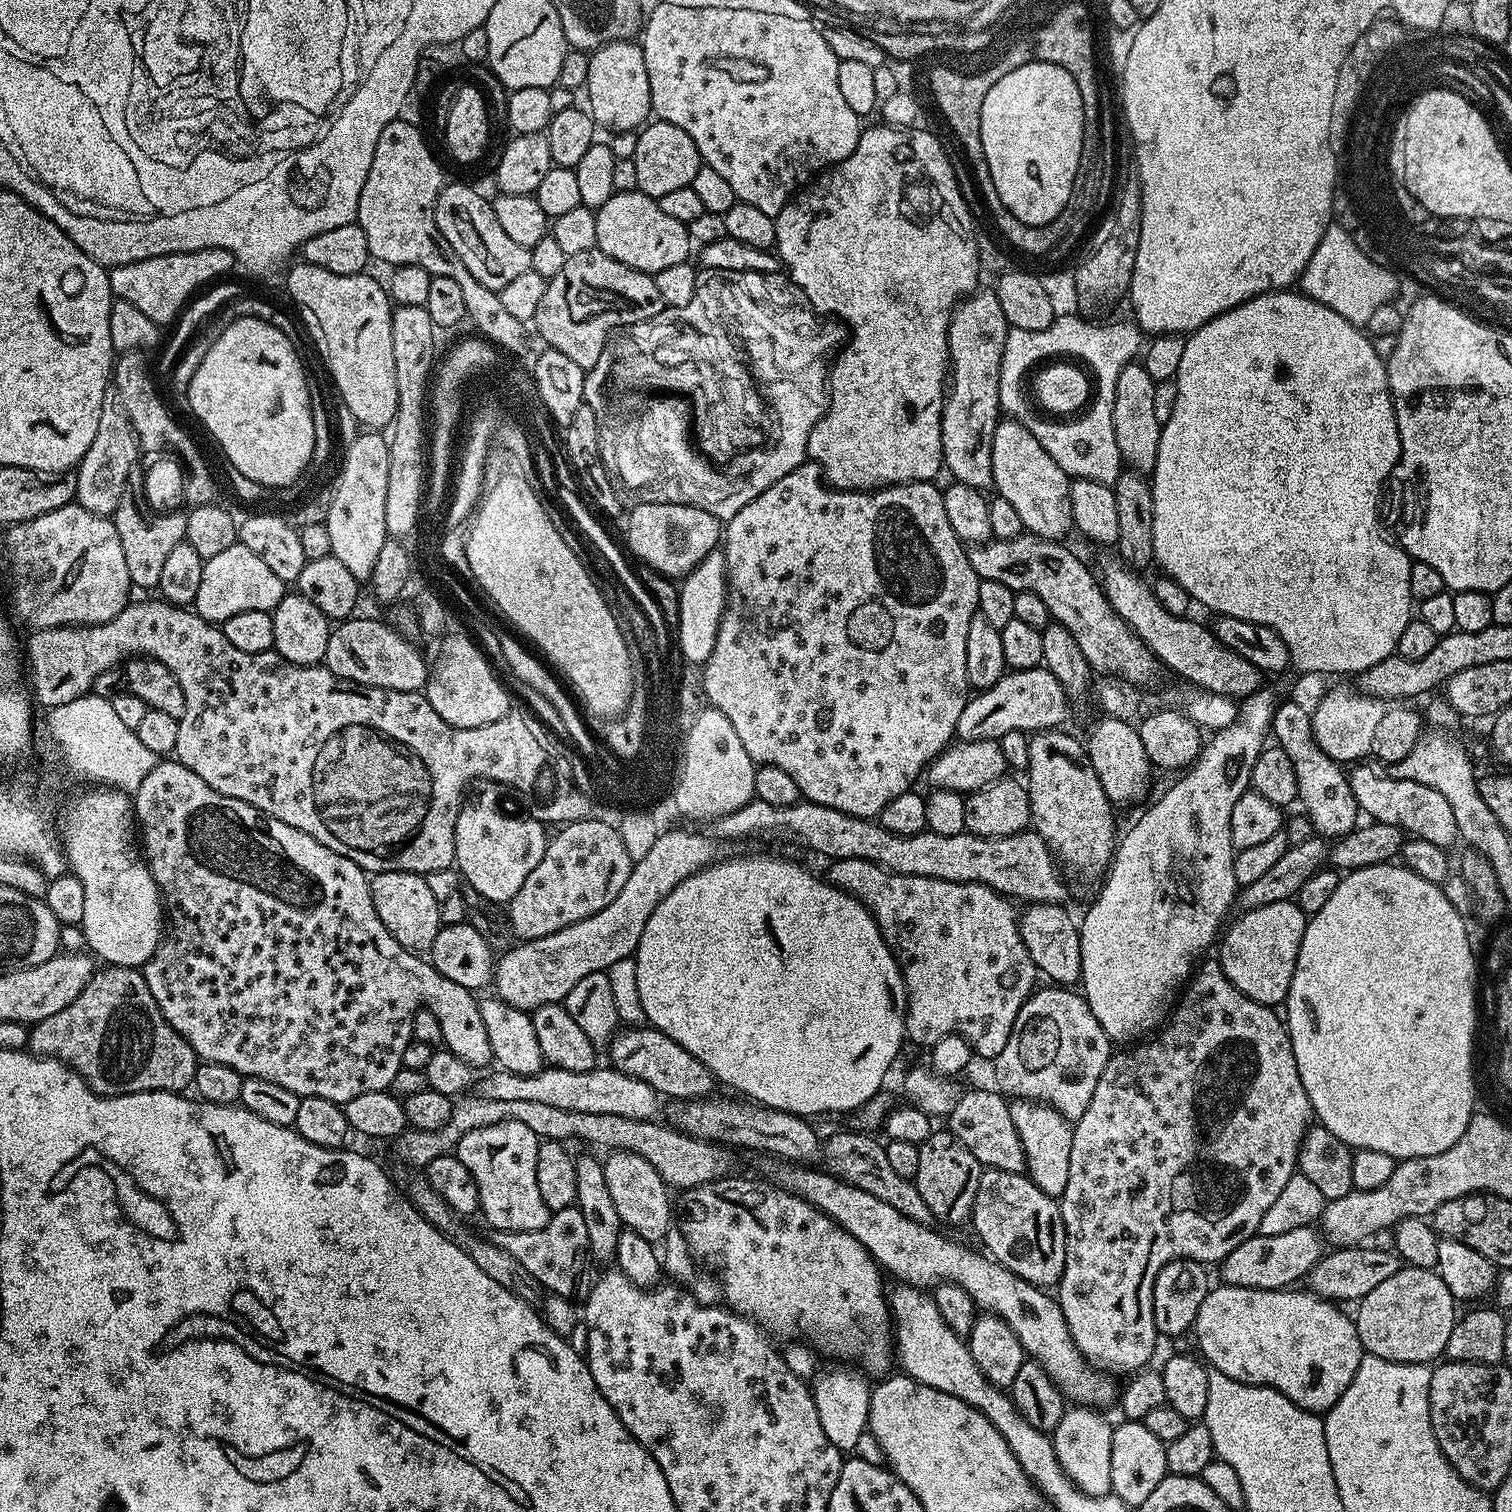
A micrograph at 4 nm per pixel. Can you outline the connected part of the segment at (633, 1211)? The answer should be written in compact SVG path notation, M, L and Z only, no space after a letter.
M616 1150L609 1160L603 1161L606 1174L606 1186L610 1190L610 1199L618 1210L618 1218L625 1229L634 1231L651 1242L659 1242L672 1224L672 1200L670 1189L663 1178L642 1158L634 1152Z

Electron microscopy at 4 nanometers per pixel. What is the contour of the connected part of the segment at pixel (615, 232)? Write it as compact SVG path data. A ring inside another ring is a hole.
M613 192L612 197L595 209L598 222L596 247L610 258L622 262L639 272L654 274L670 266L678 266L689 259L688 251L694 248L688 236L688 226L677 222L662 211L659 199L635 192Z

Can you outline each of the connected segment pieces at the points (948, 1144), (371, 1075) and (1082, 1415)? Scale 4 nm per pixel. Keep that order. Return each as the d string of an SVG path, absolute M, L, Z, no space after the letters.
M947 1130L933 1131L930 1138L920 1145L918 1154L918 1174L916 1175L916 1189L918 1194L930 1206L933 1217L937 1221L945 1220L948 1224L960 1224L969 1219L974 1206L974 1198L978 1194L980 1173L982 1166L962 1142Z
M175 758L161 759L154 766L154 770L150 770L146 774L146 778L142 778L142 782L134 793L134 807L136 809L138 832L142 837L142 855L154 882L160 887L162 903L166 913L166 927L160 937L160 944L154 950L154 954L150 959L143 964L142 971L146 978L146 986L150 986L150 994L154 994L154 1002L158 1002L158 1010L162 1010L166 1022L170 1022L172 1029L195 1050L197 1057L201 1061L209 1060L210 1062L218 1062L222 1066L230 1066L234 1070L238 1070L238 1074L245 1078L249 1076L266 1078L266 1082L275 1082L276 1085L283 1086L286 1090L290 1090L300 1097L330 1098L330 1102L343 1106L346 1102L350 1102L350 1098L358 1098L358 1094L386 1092L391 1089L394 1076L403 1067L402 1054L405 1053L405 1047L412 1040L412 1015L420 1011L423 1006L431 1010L434 1018L438 1018L438 1022L442 1022L443 1047L447 1051L453 1052L454 1055L471 1064L473 1069L476 1070L480 1070L483 1064L491 1065L493 1063L490 1037L487 1036L486 1025L482 1022L480 1000L477 997L472 997L475 996L473 989L466 986L458 986L458 982L450 982L450 978L438 974L438 970L423 955L414 953L408 948L403 948L393 938L390 930L386 930L386 926L382 926L382 918L378 918L378 910L374 910L374 898L372 897L369 873L365 872L364 869L357 866L354 862L350 862L350 858L346 858L342 854L334 854L334 850L322 846L322 842L310 838L310 834L306 834L302 830L294 830L294 826L286 826L286 822L278 822L278 818L270 818L266 814L262 814L254 806L250 806L246 802L238 802L238 798L226 798L226 794L218 794L218 790L206 786L206 782L202 782L202 778L198 778L198 774L194 774L194 770L186 770L186 766L182 766L179 760Z
M1072 1406L1065 1411L1062 1422L1058 1422L1058 1426L1050 1433L1054 1454L1058 1454L1062 1470L1088 1496L1106 1496L1112 1490L1110 1446L1113 1425L1108 1424L1104 1415L1103 1411L1095 1408Z

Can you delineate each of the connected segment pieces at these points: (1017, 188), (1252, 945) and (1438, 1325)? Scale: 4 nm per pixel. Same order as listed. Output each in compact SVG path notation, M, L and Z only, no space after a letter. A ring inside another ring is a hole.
M1037 58L1010 70L1003 74L998 82L990 86L989 93L986 94L985 101L982 102L982 126L980 129L982 130L982 150L986 154L986 166L990 170L990 178L994 182L994 190L998 194L998 198L1002 198L1006 210L1010 210L1010 214L1014 214L1014 218L1018 218L1018 222L1028 223L1032 227L1048 224L1054 218L1058 218L1058 214L1062 213L1063 208L1070 202L1071 192L1078 188L1076 175L1081 175L1082 172L1079 159L1086 155L1086 145L1083 142L1082 99L1074 78L1062 66L1048 64Z
M1292 900L1270 902L1270 906L1258 906L1237 917L1232 929L1223 933L1224 941L1223 936L1219 941L1219 968L1239 992L1246 994L1254 1002L1269 1006L1283 1005L1294 978L1294 966L1309 917Z
M1402 1266L1398 1274L1370 1290L1355 1308L1356 1329L1365 1353L1403 1364L1431 1365L1439 1361L1458 1319L1457 1300L1446 1290L1440 1273L1430 1268Z

